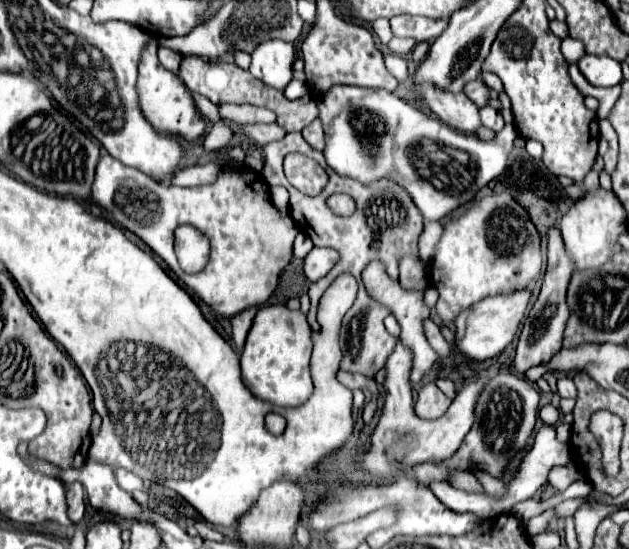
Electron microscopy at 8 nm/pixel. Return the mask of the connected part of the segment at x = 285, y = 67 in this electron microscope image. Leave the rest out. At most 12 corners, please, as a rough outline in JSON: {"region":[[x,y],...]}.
{"region":[[268,40],[252,52],[250,72],[284,92],[294,46]]}

